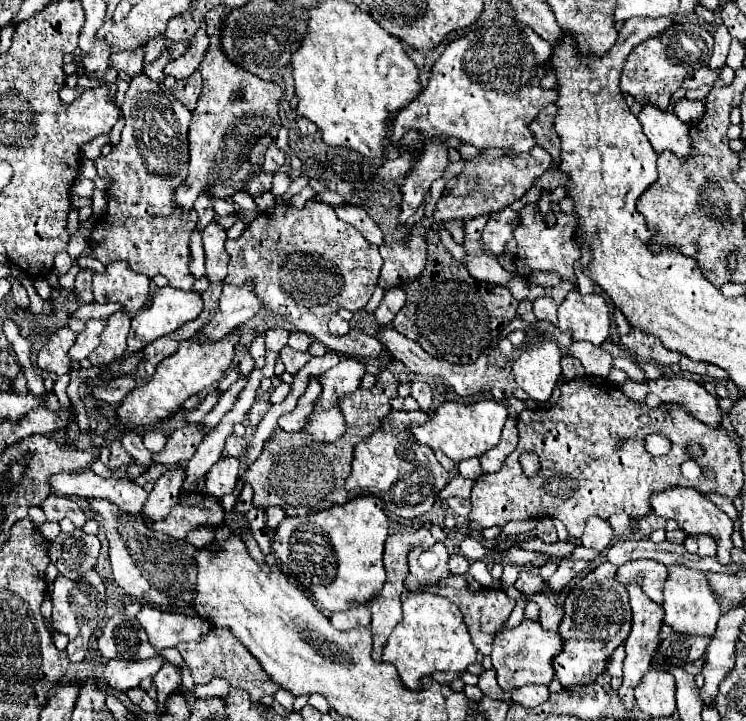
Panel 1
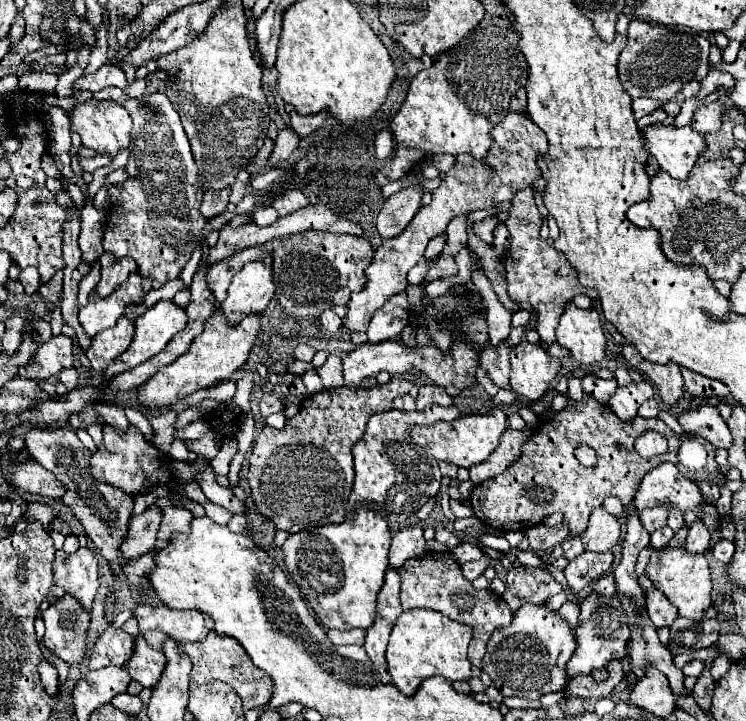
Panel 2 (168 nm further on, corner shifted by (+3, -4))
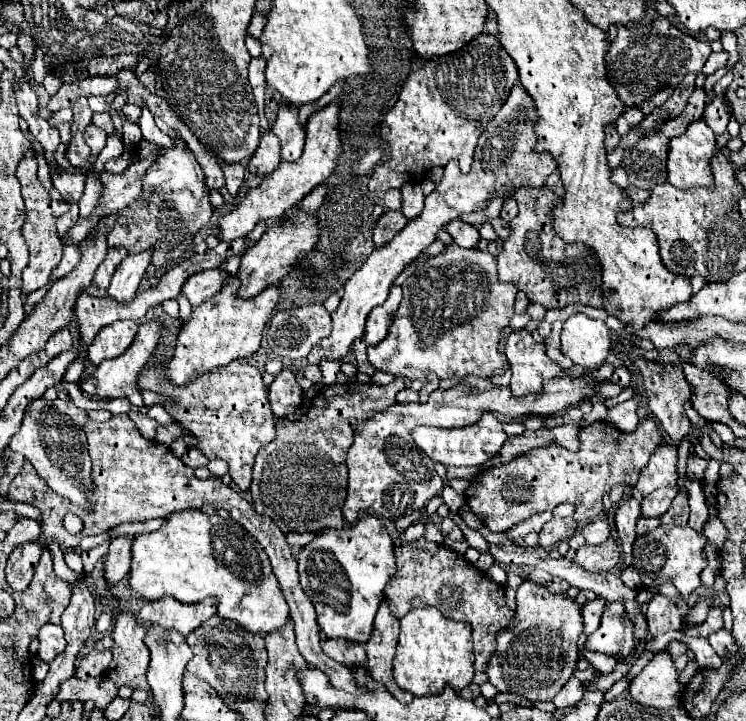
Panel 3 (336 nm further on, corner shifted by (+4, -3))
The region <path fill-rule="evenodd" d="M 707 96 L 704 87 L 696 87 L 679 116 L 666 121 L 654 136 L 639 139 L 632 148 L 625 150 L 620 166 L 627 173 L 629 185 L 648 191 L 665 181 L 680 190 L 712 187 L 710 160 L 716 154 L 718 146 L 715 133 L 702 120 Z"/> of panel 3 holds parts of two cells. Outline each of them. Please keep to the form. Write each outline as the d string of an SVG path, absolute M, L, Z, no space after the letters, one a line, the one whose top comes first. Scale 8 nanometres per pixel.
M697 88L689 97L686 106L681 111L679 116L666 121L661 130L654 136L647 139L639 139L638 142L633 145L632 148L625 150L623 154L623 159L621 159L620 166L624 168L627 173L628 182L631 186L636 186L637 188L644 188L645 190L651 191L655 188L657 184L661 184L667 180L667 154L668 154L668 139L675 137L676 135L681 135L686 131L688 123L692 120L702 119L703 112L705 111L707 100L707 92L705 88Z
M702 119L688 123L686 131L681 135L668 139L667 182L675 188L691 189L695 187L712 187L713 175L710 168L711 157L716 154L716 135Z

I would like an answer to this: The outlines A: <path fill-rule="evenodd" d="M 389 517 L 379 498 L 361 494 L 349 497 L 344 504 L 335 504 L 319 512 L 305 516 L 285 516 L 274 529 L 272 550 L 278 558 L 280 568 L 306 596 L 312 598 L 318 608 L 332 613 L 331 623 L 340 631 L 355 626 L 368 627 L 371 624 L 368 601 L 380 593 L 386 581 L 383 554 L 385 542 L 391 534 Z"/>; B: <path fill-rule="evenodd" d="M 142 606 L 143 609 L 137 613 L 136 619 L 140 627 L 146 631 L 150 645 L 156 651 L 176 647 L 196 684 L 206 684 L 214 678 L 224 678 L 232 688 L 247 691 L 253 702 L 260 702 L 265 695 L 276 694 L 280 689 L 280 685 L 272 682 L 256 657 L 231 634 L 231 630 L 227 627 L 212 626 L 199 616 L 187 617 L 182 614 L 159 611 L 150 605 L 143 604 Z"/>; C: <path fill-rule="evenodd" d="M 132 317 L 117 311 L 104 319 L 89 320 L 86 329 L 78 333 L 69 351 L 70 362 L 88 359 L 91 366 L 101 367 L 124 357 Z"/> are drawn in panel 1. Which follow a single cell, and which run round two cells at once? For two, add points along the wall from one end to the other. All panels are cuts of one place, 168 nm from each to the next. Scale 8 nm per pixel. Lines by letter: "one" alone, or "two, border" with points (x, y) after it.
A: two, border (367, 604), (350, 606), (345, 610), (332, 613)
B: two, border (212, 626), (201, 640), (184, 641), (176, 648)
C: two, border (105, 320), (104, 327), (99, 335), (98, 344), (89, 353), (88, 358)

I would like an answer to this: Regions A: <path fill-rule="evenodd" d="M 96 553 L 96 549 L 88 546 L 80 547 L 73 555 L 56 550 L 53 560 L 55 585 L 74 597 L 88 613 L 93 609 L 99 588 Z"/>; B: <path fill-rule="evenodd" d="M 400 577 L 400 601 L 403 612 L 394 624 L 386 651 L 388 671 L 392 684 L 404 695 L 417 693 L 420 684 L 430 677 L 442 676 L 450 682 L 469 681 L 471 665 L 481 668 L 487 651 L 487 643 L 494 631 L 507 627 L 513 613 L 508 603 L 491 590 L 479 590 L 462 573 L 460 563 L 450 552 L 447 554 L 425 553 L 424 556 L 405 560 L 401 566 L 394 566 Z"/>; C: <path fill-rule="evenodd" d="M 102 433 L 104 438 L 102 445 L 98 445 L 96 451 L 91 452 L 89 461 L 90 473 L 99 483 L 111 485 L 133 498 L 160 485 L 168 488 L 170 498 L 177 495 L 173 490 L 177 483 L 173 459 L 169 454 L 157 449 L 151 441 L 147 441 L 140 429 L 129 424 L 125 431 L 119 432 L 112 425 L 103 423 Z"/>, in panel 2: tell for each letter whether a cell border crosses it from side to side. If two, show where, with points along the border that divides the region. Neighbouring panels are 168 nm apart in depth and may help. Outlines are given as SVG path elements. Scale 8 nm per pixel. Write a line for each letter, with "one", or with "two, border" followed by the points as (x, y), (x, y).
A: one
B: two, border (403, 610), (431, 608), (467, 624), (472, 630), (466, 652), (471, 664)
C: one

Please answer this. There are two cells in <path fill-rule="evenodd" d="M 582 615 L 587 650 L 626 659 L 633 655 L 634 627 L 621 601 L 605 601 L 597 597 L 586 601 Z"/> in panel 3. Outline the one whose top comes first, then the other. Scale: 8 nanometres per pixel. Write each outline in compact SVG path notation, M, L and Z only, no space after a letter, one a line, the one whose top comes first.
M597 597L593 600L586 601L586 604L582 607L582 615L584 620L583 633L585 636L590 636L599 628L600 618L605 608L607 601L601 597Z
M607 601L600 618L600 626L587 637L585 648L607 656L633 655L635 646L634 627L627 617L621 601Z

